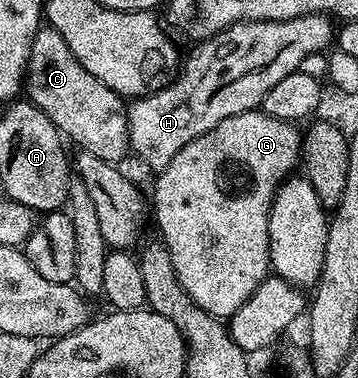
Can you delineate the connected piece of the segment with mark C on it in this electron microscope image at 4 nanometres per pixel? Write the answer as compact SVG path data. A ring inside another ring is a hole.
M41 27L35 32L27 60L25 97L57 126L68 142L76 141L82 152L112 163L119 163L123 156L128 156L131 140L124 98L105 87L101 79L89 75L89 71L77 63L73 51L69 51L65 39L53 28Z

